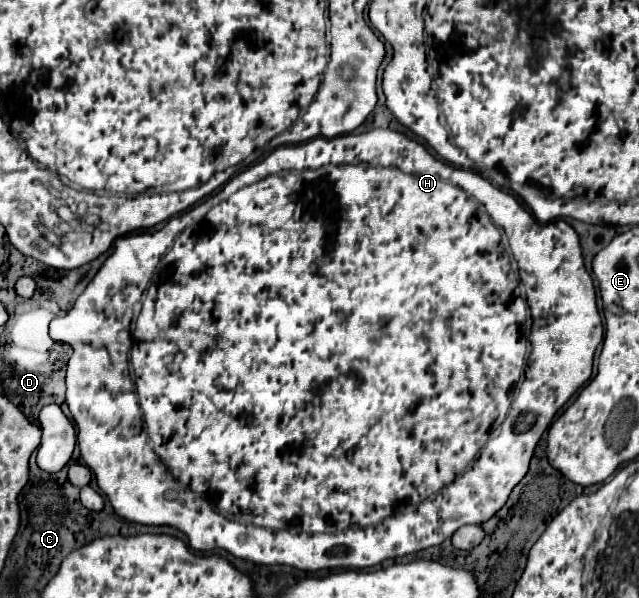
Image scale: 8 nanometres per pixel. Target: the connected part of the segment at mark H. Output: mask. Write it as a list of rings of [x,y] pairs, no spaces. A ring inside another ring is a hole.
[[[374,128],[374,130],[362,132],[362,134],[336,136],[330,140],[314,138],[312,142],[304,142],[298,146],[282,146],[282,148],[274,150],[266,160],[262,160],[234,176],[220,193],[222,192],[225,198],[218,204],[214,204],[214,196],[210,196],[206,202],[186,210],[184,214],[170,218],[164,226],[160,226],[156,230],[118,238],[114,242],[112,254],[106,258],[106,262],[102,264],[98,274],[92,278],[92,282],[86,286],[86,290],[78,296],[72,310],[66,316],[58,316],[50,322],[50,336],[62,338],[74,350],[74,354],[68,362],[68,372],[66,372],[66,384],[68,384],[66,400],[68,400],[70,414],[78,426],[78,446],[80,446],[82,458],[84,458],[86,466],[94,472],[100,490],[108,496],[116,514],[130,522],[136,522],[136,524],[172,526],[188,536],[190,548],[194,548],[196,552],[212,552],[212,550],[220,548],[220,550],[230,552],[236,558],[250,560],[256,564],[288,564],[288,566],[296,566],[300,570],[310,570],[310,572],[322,570],[322,568],[370,568],[370,566],[380,564],[382,560],[406,556],[406,554],[442,544],[460,526],[482,524],[488,518],[492,518],[506,504],[512,488],[526,476],[534,448],[536,448],[538,440],[542,438],[542,434],[552,424],[552,418],[556,416],[556,412],[576,394],[576,390],[580,390],[590,380],[594,350],[602,342],[602,320],[600,320],[600,314],[596,308],[596,290],[594,290],[590,274],[584,268],[582,250],[580,250],[578,234],[574,232],[574,228],[570,224],[566,224],[564,220],[552,220],[550,224],[540,224],[514,196],[492,186],[486,178],[474,174],[472,170],[452,168],[452,166],[440,162],[438,158],[434,158],[430,152],[426,152],[426,148],[422,144],[418,144],[416,140],[410,140],[406,134],[396,132],[396,130],[384,130],[384,128]],[[520,282],[526,286],[526,300],[520,296],[520,288],[518,288]],[[140,302],[142,302],[142,310],[136,320],[136,328],[132,332],[130,324],[134,318],[134,308]],[[130,364],[134,366],[134,382],[128,372]]]

